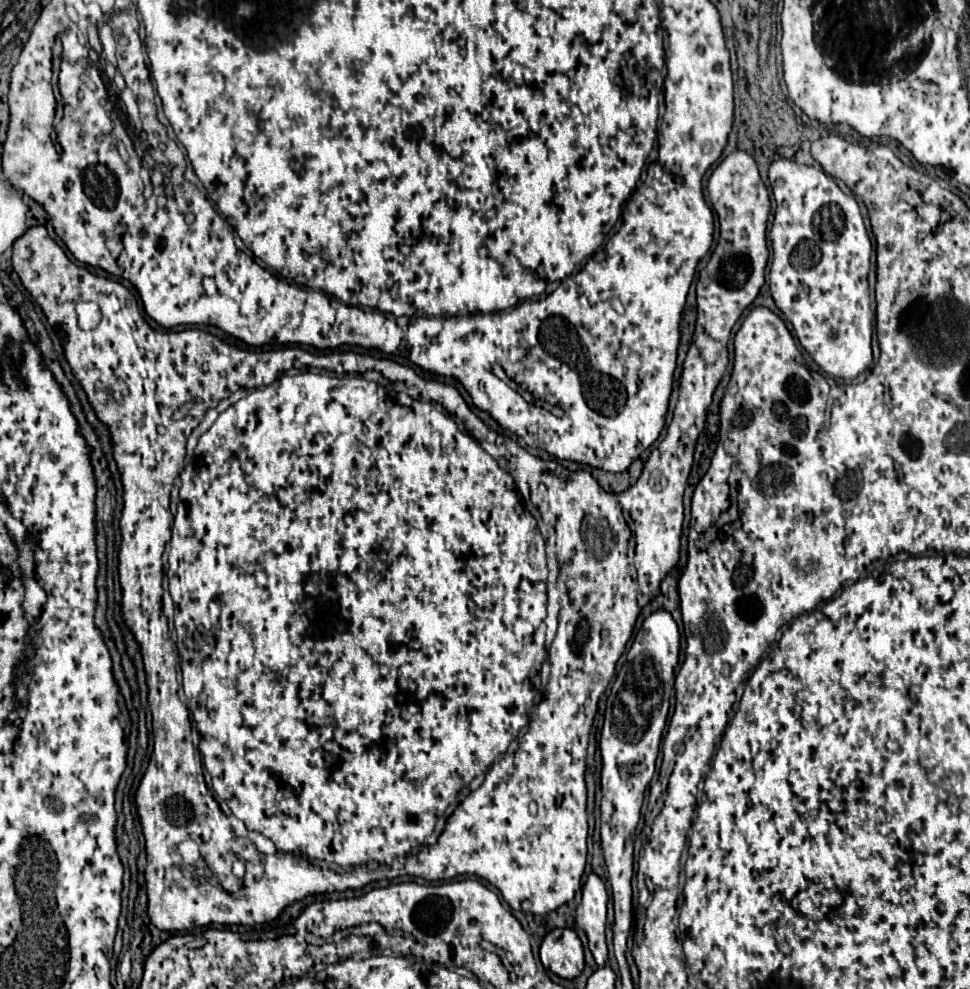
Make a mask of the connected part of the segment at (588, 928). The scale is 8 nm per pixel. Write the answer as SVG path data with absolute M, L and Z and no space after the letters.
M589 874L583 884L583 898L577 906L575 922L581 926L589 938L589 950L599 966L607 962L607 942L605 942L605 924L607 924L607 890L597 874Z

